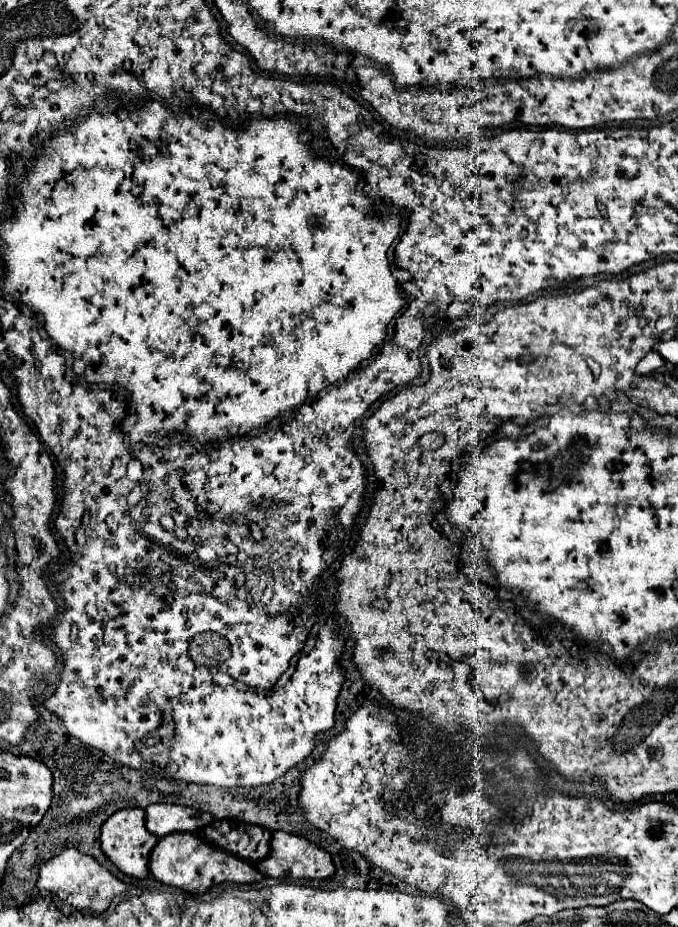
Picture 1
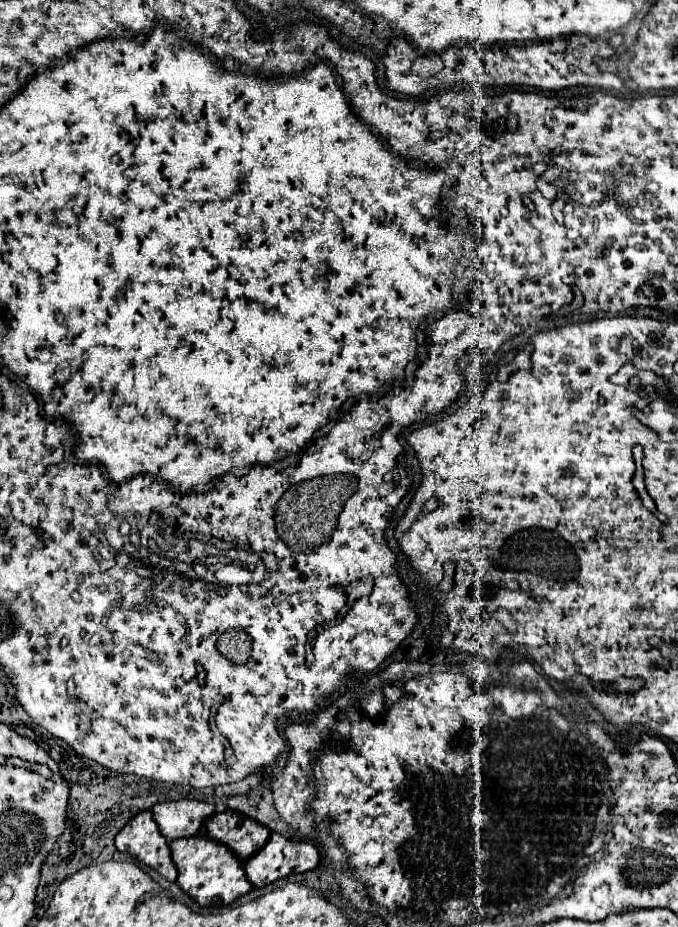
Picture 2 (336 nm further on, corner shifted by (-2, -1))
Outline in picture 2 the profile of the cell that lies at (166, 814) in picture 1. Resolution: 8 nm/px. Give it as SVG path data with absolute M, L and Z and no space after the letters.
M198 800L162 802L152 808L152 814L162 836L172 842L176 838L194 836L200 830L202 822L214 814L214 804Z

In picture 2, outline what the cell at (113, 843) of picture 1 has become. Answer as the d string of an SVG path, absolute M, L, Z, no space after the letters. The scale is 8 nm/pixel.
M144 810L138 816L134 816L116 836L116 848L120 852L128 852L130 856L136 856L146 866L160 872L166 880L176 880L176 866L170 856L170 848L166 838L160 834L152 812Z

